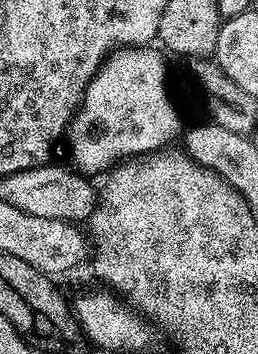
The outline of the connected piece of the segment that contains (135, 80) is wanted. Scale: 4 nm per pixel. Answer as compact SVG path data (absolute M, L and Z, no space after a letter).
M127 46L115 50L88 84L64 142L70 145L69 161L81 173L95 176L123 160L167 149L179 141L183 130L182 114L170 95L165 60L150 46Z

